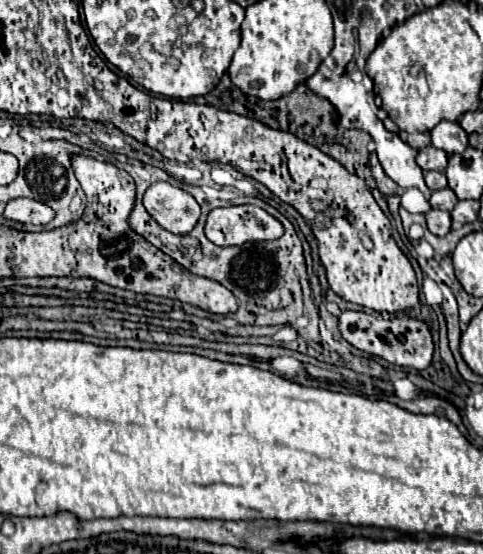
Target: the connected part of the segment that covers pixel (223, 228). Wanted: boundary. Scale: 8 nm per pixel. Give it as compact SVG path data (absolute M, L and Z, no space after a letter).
M244 204L214 208L206 218L204 232L216 246L236 246L280 238L284 234L284 226L266 210L254 204Z

